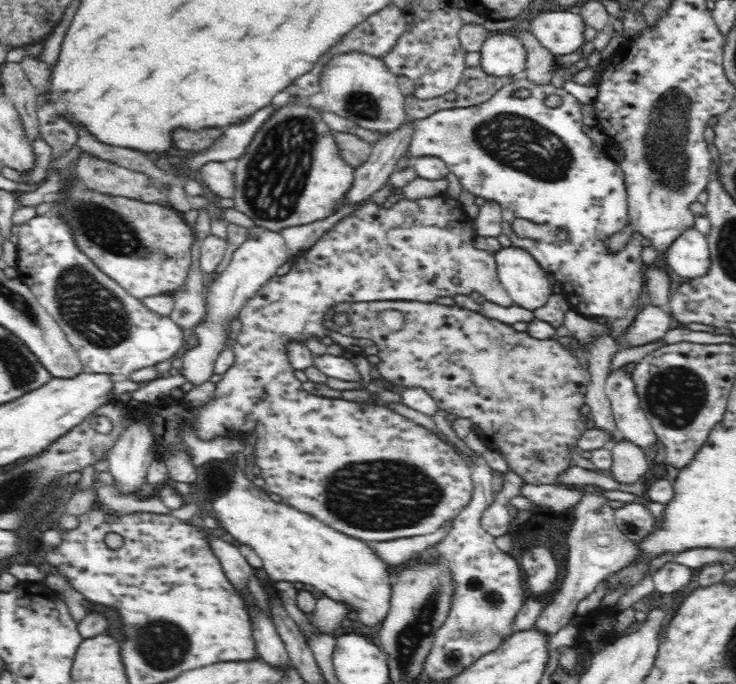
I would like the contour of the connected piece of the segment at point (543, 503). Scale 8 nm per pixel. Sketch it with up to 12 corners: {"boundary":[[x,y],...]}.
{"boundary":[[524,483],[519,495],[533,506],[563,511],[579,501],[581,492],[560,483]]}

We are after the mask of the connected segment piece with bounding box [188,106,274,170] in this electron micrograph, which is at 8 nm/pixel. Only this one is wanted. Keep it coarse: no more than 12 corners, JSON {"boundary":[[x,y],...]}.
{"boundary":[[272,106],[256,112],[246,124],[223,130],[208,153],[194,153],[192,170],[208,162],[240,159],[256,130],[274,112]]}

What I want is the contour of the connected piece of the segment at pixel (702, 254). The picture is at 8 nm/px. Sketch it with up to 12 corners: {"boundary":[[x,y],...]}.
{"boundary":[[694,225],[668,245],[666,263],[696,278],[710,268],[707,234]]}

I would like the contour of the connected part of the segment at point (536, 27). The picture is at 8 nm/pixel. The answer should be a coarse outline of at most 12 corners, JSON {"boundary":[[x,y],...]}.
{"boundary":[[567,9],[530,17],[531,33],[555,56],[586,41],[583,18]]}

